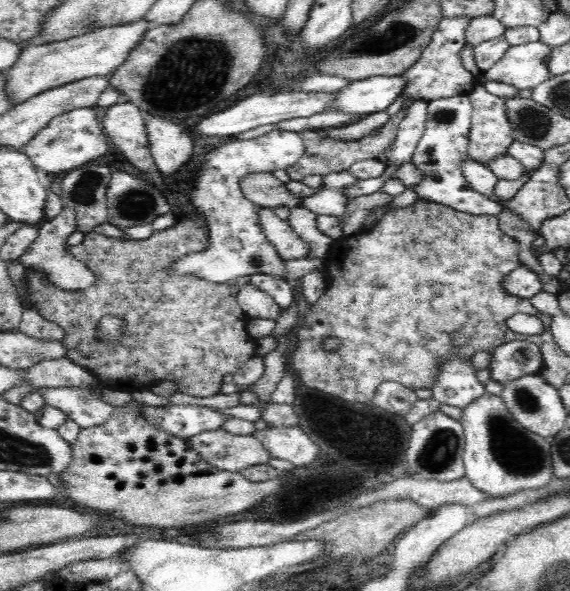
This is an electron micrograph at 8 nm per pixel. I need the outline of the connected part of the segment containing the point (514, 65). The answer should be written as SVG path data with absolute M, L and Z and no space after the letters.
M542 40L510 46L498 63L478 75L478 83L497 81L519 90L534 89L553 76L548 69L550 53L552 48Z

